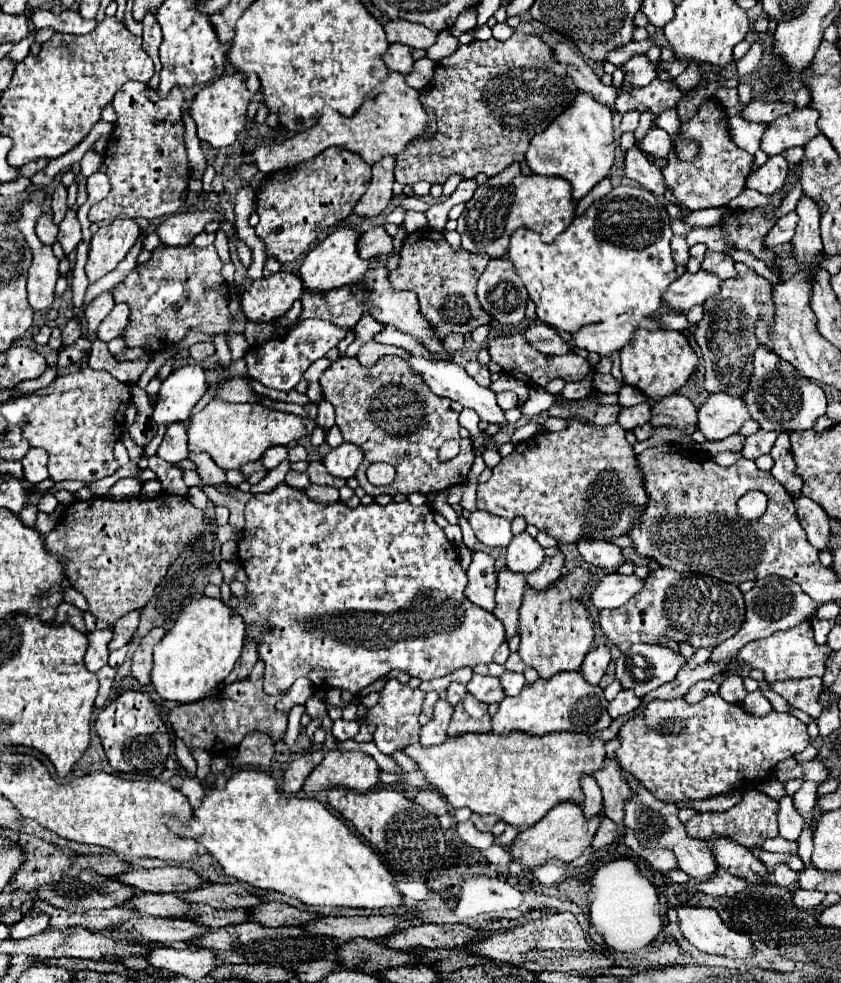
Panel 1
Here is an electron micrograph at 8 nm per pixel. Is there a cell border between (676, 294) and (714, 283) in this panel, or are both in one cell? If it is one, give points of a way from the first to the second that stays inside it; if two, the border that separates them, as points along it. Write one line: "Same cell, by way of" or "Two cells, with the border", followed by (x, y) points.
Same cell, by way of (682, 299)

